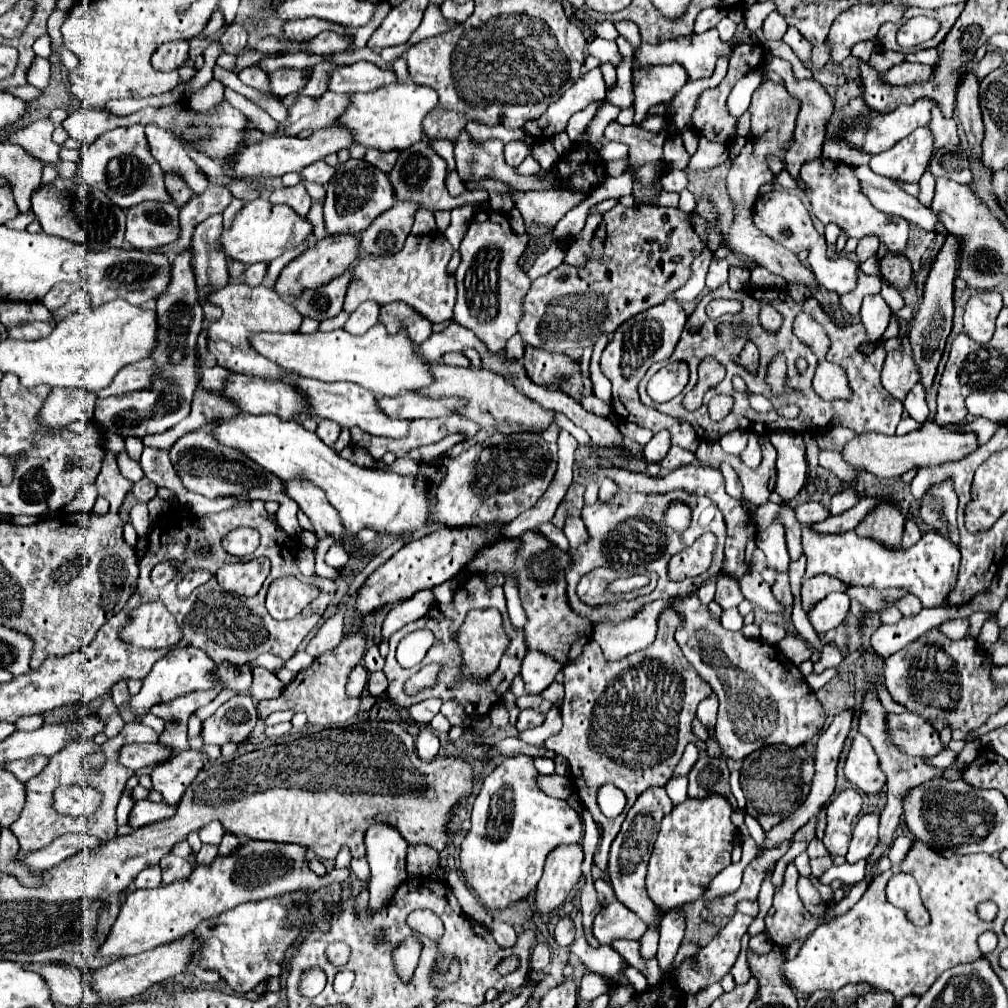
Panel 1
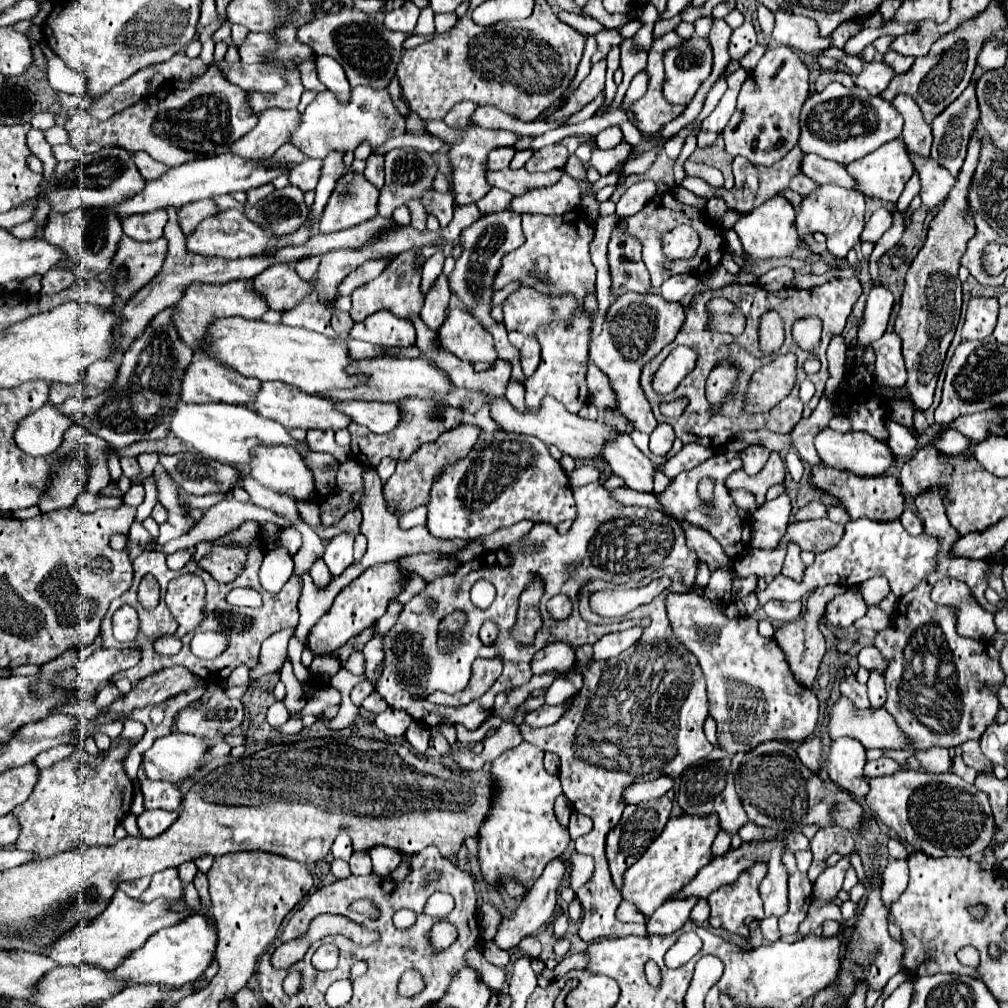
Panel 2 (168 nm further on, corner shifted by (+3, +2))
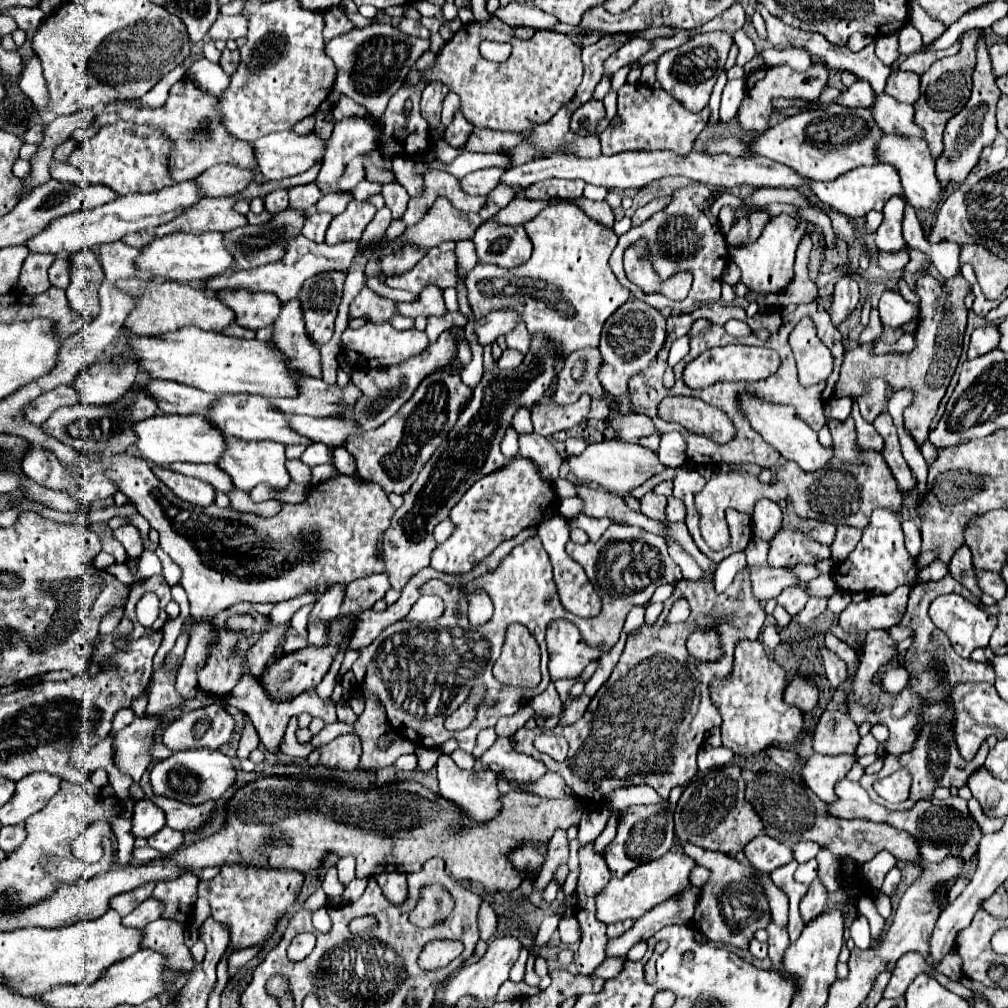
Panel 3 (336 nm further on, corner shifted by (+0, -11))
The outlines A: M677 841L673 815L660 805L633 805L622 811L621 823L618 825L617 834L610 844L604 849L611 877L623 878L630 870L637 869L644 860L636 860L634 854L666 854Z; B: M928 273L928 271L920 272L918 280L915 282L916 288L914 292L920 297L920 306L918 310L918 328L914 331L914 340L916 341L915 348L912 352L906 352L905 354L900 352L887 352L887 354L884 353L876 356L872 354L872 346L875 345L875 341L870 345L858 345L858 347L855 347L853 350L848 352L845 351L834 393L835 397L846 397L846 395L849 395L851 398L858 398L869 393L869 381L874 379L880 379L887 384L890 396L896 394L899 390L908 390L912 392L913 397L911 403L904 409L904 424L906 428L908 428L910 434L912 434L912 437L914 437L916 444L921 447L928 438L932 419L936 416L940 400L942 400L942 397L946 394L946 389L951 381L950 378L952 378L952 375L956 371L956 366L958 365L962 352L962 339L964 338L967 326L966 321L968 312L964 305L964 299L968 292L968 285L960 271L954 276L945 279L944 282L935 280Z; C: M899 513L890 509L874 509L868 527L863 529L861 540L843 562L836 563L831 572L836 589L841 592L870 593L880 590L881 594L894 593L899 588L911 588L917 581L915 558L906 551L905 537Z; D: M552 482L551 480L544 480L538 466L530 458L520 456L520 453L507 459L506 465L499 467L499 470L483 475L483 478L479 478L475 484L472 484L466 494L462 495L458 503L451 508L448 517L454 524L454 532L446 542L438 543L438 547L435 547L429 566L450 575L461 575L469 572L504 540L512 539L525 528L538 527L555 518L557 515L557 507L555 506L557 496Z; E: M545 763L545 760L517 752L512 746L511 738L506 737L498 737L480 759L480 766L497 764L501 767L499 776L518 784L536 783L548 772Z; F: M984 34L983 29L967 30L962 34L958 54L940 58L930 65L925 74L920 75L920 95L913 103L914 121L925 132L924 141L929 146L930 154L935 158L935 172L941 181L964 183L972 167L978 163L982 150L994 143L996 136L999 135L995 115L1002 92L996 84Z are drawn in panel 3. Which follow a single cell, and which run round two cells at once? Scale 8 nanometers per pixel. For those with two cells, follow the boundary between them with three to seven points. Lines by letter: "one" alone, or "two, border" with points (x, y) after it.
A: one
B: one
C: one
D: one
E: one
F: two, border (983, 38), (976, 45), (969, 98), (945, 124), (942, 151), (937, 159)

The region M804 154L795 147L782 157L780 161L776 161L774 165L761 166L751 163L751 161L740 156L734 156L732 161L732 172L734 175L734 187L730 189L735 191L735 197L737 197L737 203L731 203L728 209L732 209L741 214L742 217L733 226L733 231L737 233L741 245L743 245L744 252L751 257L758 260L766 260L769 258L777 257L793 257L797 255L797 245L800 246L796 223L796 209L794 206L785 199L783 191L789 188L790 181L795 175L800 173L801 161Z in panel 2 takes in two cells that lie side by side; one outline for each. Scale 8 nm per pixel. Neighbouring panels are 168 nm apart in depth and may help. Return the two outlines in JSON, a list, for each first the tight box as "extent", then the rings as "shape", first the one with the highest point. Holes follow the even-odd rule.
[{"extent":[728,147,803,216],"shape":[[[795,147],[791,149],[785,157],[782,157],[780,161],[776,161],[774,165],[768,166],[756,165],[746,158],[734,156],[734,160],[732,161],[734,187],[730,190],[735,191],[737,203],[731,203],[728,209],[732,209],[742,216],[745,216],[751,213],[752,209],[756,209],[759,205],[763,205],[763,202],[771,200],[772,197],[778,197],[785,189],[789,188],[791,179],[800,173],[803,156],[803,152]]]},{"extent":[733,194,800,260],"shape":[[[783,194],[772,197],[771,200],[763,202],[751,213],[742,216],[733,226],[733,231],[737,233],[744,252],[758,260],[766,260],[777,257],[793,257],[797,255],[797,245],[800,246],[796,223],[796,209],[785,199]]]}]

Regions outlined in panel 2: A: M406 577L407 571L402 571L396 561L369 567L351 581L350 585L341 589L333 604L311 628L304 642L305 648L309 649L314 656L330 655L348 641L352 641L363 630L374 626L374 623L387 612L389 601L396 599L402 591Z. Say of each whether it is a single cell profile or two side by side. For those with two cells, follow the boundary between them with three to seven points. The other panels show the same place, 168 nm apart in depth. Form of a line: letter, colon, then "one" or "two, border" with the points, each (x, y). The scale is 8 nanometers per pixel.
A: one

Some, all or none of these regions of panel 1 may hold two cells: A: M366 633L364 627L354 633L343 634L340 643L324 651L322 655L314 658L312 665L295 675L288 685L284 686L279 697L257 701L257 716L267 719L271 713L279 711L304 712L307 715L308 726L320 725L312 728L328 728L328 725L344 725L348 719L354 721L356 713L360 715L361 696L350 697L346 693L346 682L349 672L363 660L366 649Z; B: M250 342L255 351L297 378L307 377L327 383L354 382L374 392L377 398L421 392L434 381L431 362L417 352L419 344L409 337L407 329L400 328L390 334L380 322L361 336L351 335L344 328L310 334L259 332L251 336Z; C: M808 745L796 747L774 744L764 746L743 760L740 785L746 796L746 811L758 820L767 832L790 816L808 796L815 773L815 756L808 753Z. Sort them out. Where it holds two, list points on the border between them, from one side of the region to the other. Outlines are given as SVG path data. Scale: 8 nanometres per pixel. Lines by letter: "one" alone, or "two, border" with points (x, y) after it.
A: one
B: one
C: one

